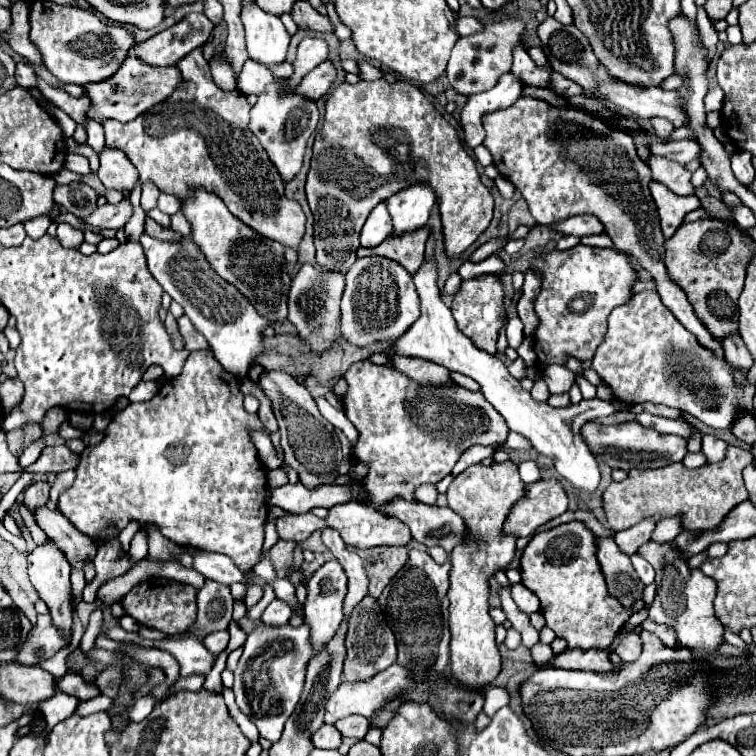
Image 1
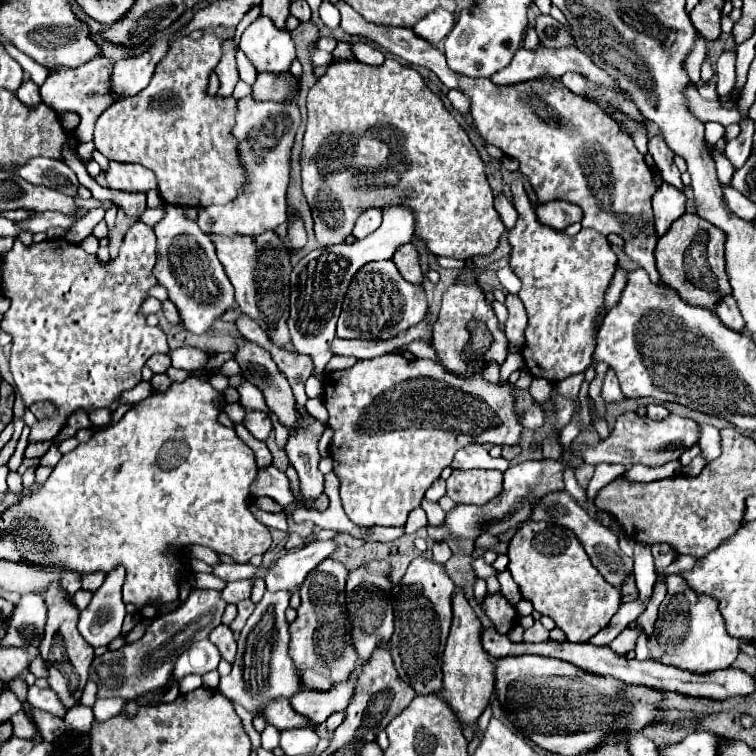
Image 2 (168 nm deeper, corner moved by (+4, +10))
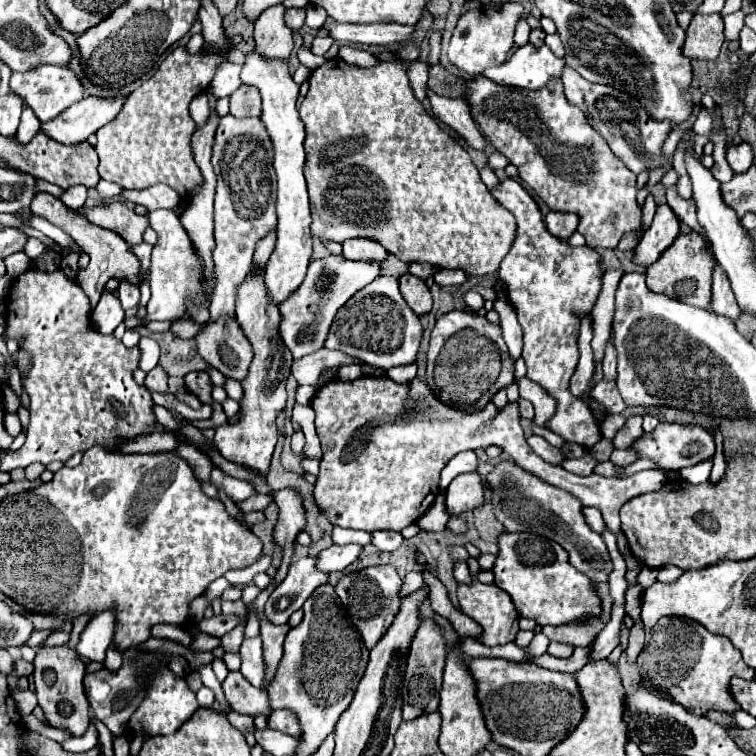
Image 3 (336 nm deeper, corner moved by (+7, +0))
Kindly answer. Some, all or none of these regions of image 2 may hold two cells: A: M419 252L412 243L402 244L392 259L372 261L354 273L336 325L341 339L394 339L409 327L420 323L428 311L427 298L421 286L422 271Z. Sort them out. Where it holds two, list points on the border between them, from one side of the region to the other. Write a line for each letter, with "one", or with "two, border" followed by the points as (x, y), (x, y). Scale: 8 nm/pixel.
A: two, border (392, 258), (392, 262), (406, 279), (420, 284)

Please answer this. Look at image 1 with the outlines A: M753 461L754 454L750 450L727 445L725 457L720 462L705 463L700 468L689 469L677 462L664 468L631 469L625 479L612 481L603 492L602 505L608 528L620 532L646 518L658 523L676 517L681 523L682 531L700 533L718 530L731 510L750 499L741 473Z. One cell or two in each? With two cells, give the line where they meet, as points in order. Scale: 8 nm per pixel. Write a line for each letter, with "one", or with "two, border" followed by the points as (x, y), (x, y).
A: one

